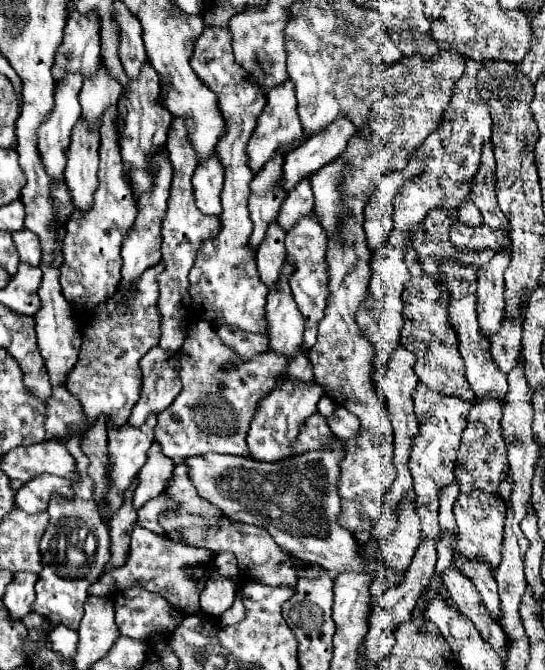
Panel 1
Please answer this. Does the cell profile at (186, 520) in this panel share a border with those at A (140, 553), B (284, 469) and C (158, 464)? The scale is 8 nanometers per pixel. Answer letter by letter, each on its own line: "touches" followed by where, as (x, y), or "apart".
A: touches (175, 541)
B: touches (201, 496)
C: touches (170, 478)

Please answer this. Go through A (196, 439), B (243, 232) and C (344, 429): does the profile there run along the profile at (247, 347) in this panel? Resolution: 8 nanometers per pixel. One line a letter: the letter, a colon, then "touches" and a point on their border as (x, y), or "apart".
A: touches (223, 343)
B: touches (241, 328)
C: apart

